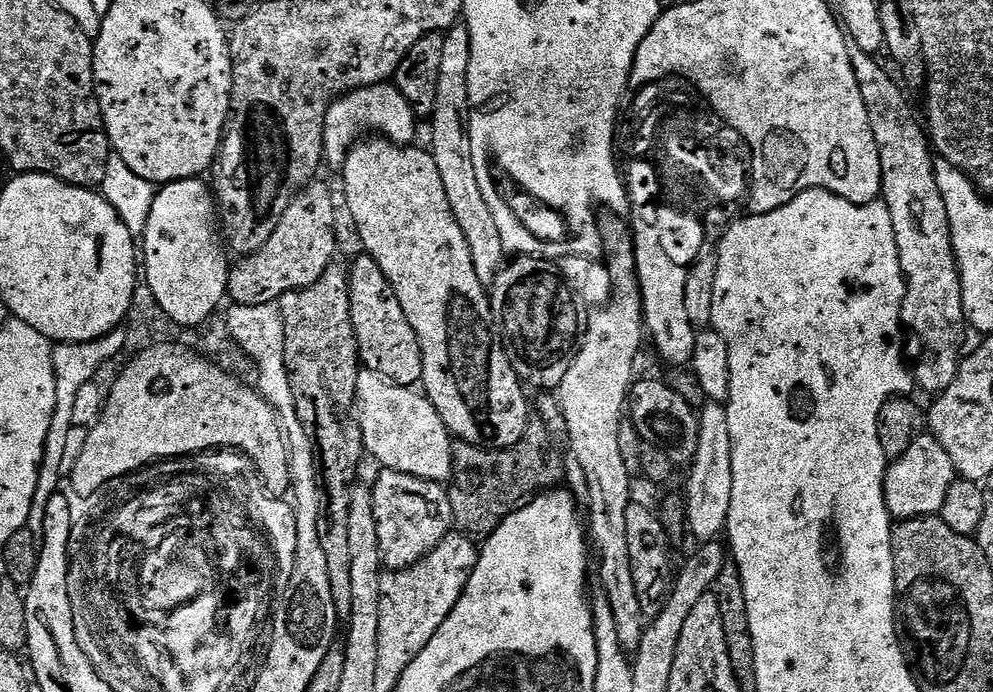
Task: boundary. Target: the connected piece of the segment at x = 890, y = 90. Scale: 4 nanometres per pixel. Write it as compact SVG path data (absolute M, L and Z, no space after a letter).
M859 50L852 53L862 102L866 102L866 114L880 151L882 200L892 215L900 265L908 286L900 319L911 331L913 328L920 335L929 352L928 361L920 369L915 369L914 384L924 392L939 394L945 392L960 373L966 327L960 271L952 245L950 218L946 218L946 202L942 202L942 190L938 190L936 160L930 137L921 117L920 120L916 117L911 102L904 97L905 89L898 83L897 77L892 77L876 59L875 55Z

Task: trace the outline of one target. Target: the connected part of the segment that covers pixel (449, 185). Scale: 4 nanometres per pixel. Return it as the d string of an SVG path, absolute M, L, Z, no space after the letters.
M460 22L443 33L443 37L442 71L438 73L438 98L434 98L434 110L430 117L432 123L430 151L438 165L442 186L446 186L450 210L454 210L458 226L462 226L462 234L466 234L466 243L470 245L470 258L474 258L474 271L478 273L478 282L492 286L495 285L496 275L506 263L506 253L502 246L502 234L498 234L498 226L494 222L494 214L490 214L490 206L486 206L486 198L482 198L482 186L478 186L478 174L474 166L472 130L468 123L470 110L468 79L472 41L469 29L465 25L463 28L463 23Z

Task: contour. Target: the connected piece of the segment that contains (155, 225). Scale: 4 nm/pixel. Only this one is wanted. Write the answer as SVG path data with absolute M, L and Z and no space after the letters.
M203 179L179 180L165 184L152 200L148 221L144 224L144 244L142 240L142 280L156 299L156 308L168 315L167 319L181 330L196 328L213 319L220 303L228 296L229 253L222 239L222 225L218 219L218 209L213 189Z

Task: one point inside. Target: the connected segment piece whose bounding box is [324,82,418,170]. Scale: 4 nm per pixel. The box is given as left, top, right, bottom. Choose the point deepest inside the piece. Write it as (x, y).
(380, 109)

